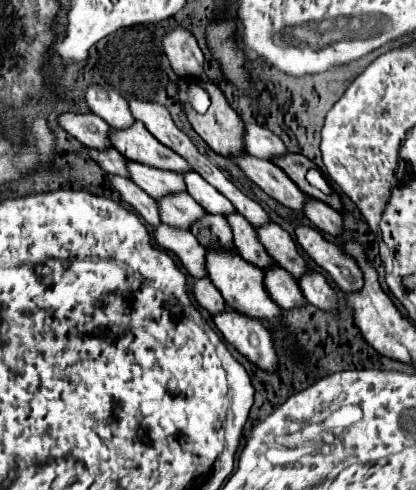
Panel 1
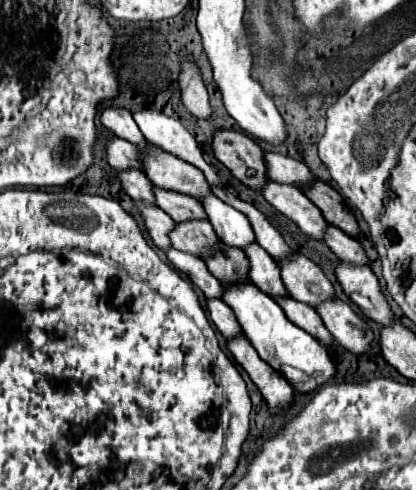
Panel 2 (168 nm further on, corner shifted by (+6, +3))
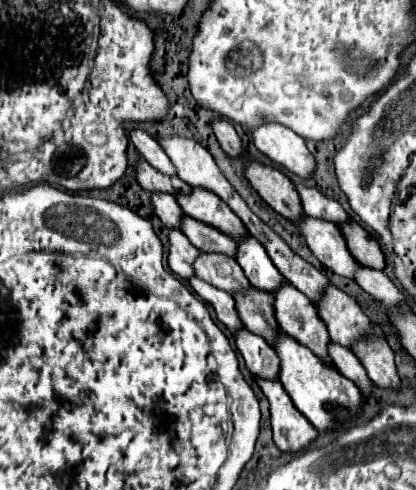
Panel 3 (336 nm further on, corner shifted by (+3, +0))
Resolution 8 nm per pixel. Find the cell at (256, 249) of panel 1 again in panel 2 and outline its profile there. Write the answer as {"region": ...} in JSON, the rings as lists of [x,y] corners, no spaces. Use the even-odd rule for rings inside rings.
{"region":[[[250,243],[244,247],[244,253],[250,261],[250,279],[254,281],[254,285],[258,285],[270,297],[286,293],[284,283],[280,279],[278,263],[260,245]]]}

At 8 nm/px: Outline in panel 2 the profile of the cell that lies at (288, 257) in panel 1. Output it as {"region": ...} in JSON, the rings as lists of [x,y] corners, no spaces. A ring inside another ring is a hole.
{"region":[[[290,253],[288,257],[280,259],[278,265],[290,297],[312,307],[320,301],[326,301],[326,297],[334,297],[332,283],[326,279],[322,269],[302,253]]]}

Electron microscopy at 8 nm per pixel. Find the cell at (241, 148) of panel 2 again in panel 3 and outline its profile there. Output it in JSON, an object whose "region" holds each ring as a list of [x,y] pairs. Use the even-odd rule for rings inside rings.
{"region":[[[251,162],[247,168],[247,180],[259,192],[259,196],[283,218],[293,222],[297,216],[305,214],[295,184],[277,168]]]}

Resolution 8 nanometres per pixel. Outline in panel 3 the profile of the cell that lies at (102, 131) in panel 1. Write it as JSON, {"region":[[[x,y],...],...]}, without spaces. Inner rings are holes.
{"region":[[[139,160],[137,164],[137,180],[147,192],[167,192],[167,194],[189,194],[191,188],[177,176],[169,178],[155,168],[151,168],[145,160]]]}

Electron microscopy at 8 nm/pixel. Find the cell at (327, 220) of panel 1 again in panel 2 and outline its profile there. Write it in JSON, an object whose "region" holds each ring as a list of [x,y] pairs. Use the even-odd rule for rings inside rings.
{"region":[[[330,223],[326,225],[324,241],[336,253],[336,257],[340,261],[348,261],[348,263],[356,263],[356,265],[370,263],[364,249],[360,247],[360,243],[354,237],[350,237],[348,233],[344,233],[342,229],[338,229],[336,225],[330,225]]]}

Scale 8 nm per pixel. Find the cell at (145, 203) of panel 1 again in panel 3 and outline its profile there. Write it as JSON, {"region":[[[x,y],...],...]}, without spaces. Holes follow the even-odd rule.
{"region":[[[169,230],[169,268],[173,274],[177,274],[183,280],[189,280],[189,276],[195,276],[193,272],[193,260],[197,258],[197,248],[191,246],[187,236],[183,232]]]}

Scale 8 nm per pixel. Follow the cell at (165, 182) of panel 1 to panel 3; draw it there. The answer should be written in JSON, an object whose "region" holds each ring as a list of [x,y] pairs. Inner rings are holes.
{"region":[[[185,216],[183,234],[199,252],[225,252],[225,256],[233,256],[233,240],[199,220]]]}

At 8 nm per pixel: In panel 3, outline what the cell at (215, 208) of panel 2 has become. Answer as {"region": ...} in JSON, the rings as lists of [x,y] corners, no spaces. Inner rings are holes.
{"region":[[[247,236],[237,244],[237,250],[237,262],[251,286],[263,292],[277,292],[277,288],[285,284],[285,278],[281,276],[281,272],[277,272],[259,240]]]}

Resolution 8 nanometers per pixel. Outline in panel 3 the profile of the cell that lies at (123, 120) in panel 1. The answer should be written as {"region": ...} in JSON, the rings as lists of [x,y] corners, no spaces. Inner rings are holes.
{"region":[[[131,130],[129,134],[131,142],[135,144],[135,148],[139,150],[139,154],[153,166],[157,168],[159,172],[165,172],[165,176],[177,176],[177,170],[173,168],[169,156],[165,156],[163,148],[157,144],[157,140],[153,140],[147,132],[143,130]]]}

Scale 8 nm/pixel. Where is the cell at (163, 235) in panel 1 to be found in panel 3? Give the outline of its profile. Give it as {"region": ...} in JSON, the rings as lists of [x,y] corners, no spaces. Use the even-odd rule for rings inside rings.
{"region":[[[193,276],[189,280],[189,284],[203,302],[207,302],[207,304],[211,304],[215,308],[217,320],[223,322],[231,332],[237,332],[237,328],[243,328],[243,322],[241,322],[241,318],[239,318],[239,314],[235,310],[235,300],[233,300],[231,294],[227,294],[227,292],[199,280],[197,276]]]}

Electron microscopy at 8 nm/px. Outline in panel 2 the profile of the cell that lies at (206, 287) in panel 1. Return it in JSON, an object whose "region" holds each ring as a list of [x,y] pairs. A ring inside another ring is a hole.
{"region":[[[206,299],[206,303],[208,303],[208,313],[212,323],[224,337],[234,337],[242,333],[232,309],[226,303],[222,303],[222,299]]]}

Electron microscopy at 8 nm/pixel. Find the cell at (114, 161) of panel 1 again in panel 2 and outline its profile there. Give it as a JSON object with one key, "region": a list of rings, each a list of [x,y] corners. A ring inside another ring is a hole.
{"region":[[[138,169],[120,171],[120,183],[132,199],[142,199],[146,203],[154,203],[152,183],[148,181],[148,177],[142,171],[138,171]]]}

